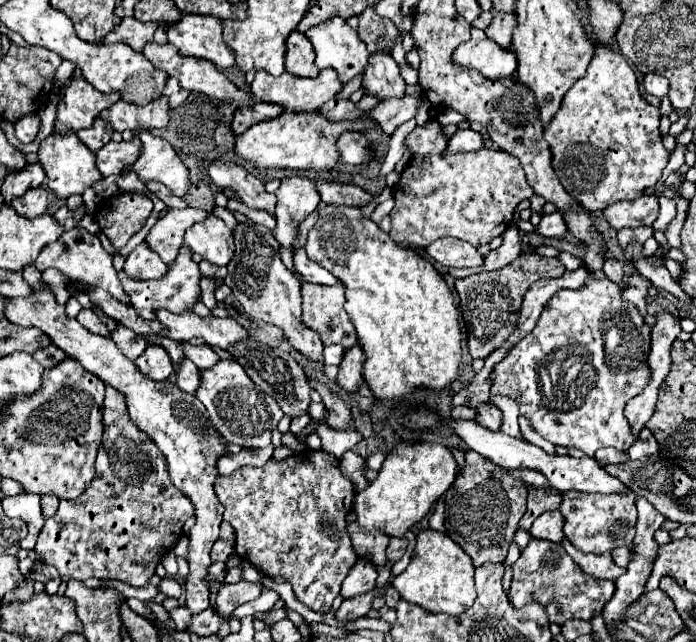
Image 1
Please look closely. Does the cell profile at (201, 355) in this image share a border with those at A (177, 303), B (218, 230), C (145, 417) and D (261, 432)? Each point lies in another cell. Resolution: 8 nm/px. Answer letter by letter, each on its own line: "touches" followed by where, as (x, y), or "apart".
A: apart
B: apart
C: apart
D: touches (211, 366)

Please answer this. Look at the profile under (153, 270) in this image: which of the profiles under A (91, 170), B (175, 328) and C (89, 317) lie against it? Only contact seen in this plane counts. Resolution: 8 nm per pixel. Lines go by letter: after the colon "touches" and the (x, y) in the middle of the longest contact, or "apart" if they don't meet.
A: apart
B: apart
C: apart

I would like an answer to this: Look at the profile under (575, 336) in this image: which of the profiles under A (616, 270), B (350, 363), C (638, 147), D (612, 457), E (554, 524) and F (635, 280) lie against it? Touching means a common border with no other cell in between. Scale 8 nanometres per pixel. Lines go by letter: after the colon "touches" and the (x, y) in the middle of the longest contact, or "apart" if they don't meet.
A: touches (608, 277)
B: apart
C: touches (586, 209)
D: touches (609, 446)
E: apart
F: touches (631, 303)

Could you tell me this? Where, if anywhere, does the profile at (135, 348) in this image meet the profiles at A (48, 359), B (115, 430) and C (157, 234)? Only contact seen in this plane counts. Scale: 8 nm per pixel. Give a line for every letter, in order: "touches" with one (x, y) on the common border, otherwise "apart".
A: apart
B: apart
C: apart

